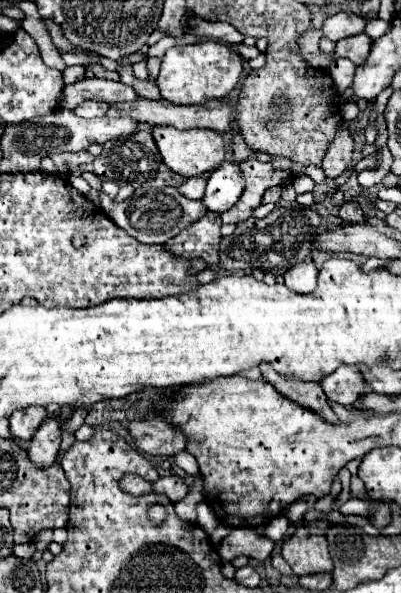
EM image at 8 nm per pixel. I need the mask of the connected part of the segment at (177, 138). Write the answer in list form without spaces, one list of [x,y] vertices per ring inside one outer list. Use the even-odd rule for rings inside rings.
[[[154,127],[152,135],[154,135],[154,141],[156,141],[158,149],[160,149],[160,155],[162,155],[164,163],[174,173],[178,173],[182,177],[194,177],[194,175],[210,173],[224,161],[224,155],[226,155],[222,135],[218,131],[212,131],[212,129],[178,131],[174,127]]]

